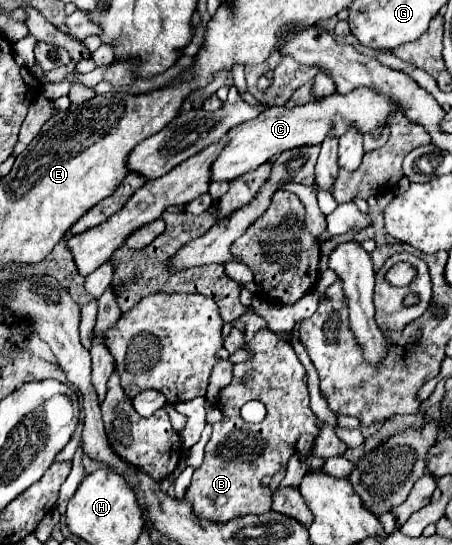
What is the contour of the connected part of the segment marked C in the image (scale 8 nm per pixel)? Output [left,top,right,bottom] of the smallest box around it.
[211,88,403,180]

